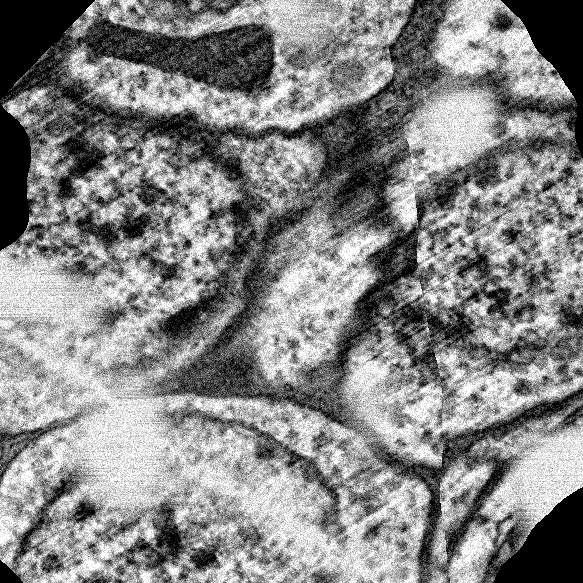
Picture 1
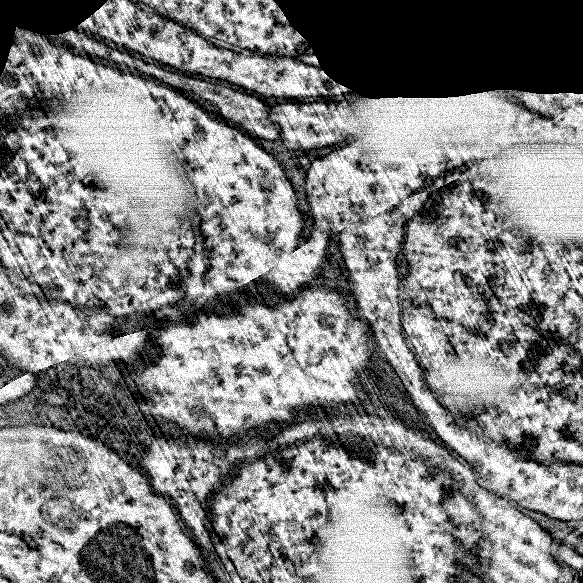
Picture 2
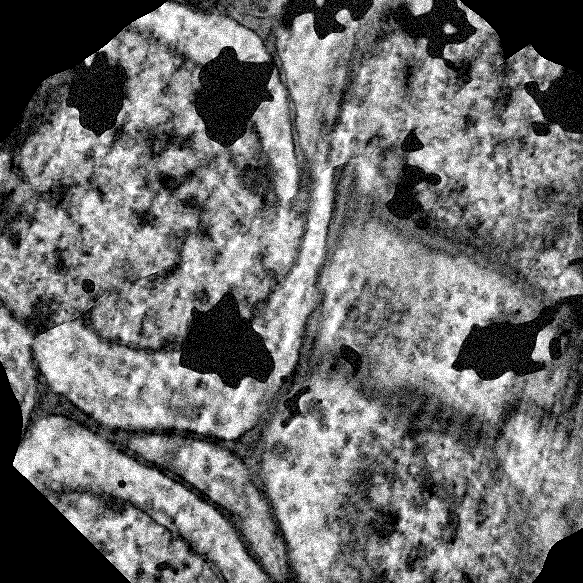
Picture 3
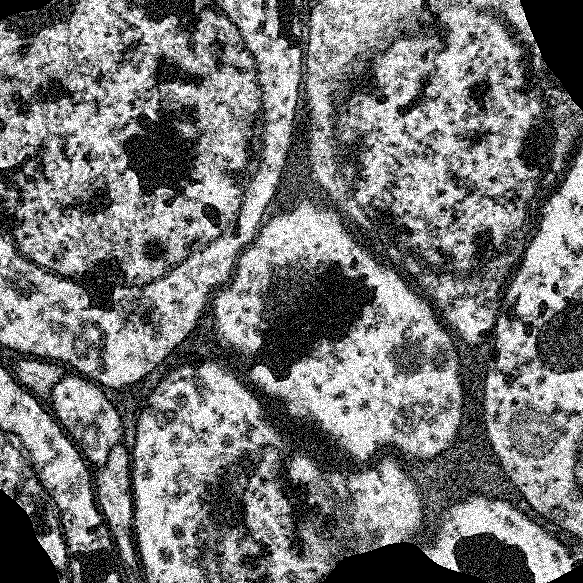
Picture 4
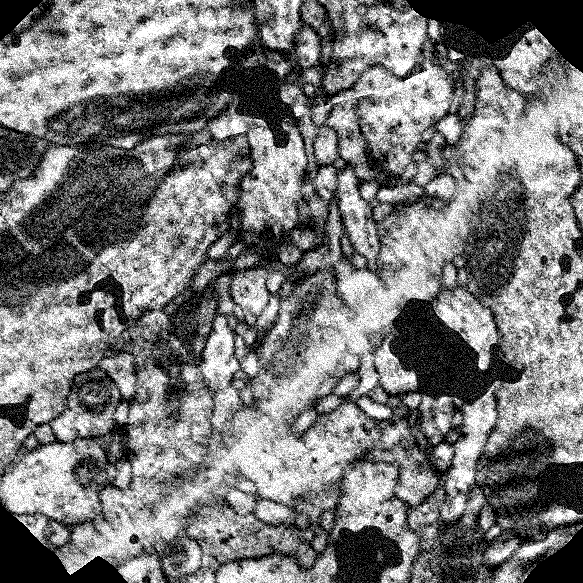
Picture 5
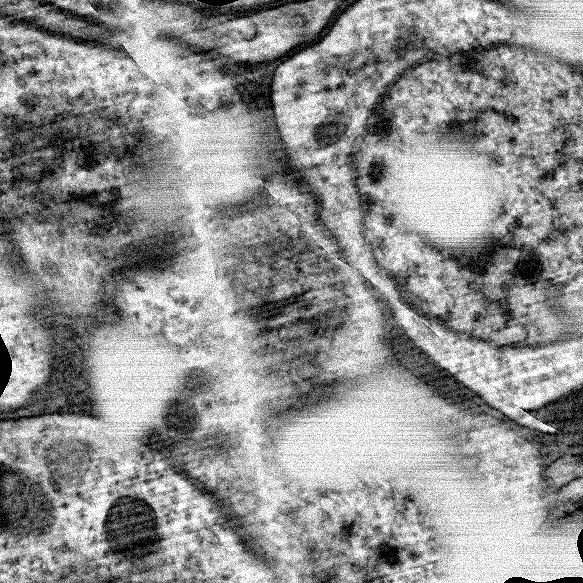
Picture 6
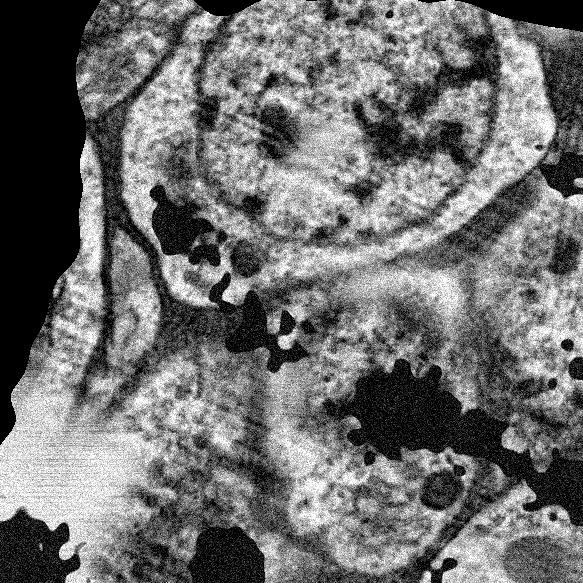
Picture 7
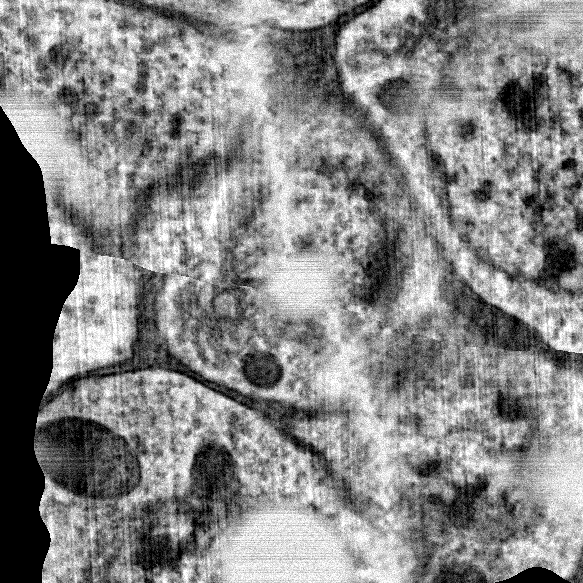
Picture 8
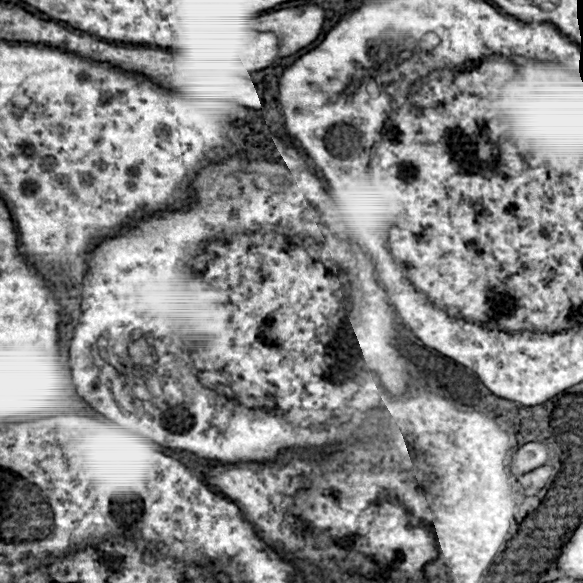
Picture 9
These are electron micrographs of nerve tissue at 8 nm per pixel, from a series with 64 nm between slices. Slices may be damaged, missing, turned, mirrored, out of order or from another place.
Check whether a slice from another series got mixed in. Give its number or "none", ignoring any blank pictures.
5

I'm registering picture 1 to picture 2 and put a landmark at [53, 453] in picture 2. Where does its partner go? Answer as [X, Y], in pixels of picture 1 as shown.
[363, 74]

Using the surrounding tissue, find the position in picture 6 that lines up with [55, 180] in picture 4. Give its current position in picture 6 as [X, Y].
[486, 115]

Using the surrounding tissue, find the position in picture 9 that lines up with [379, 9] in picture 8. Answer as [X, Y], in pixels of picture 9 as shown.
[321, 51]

